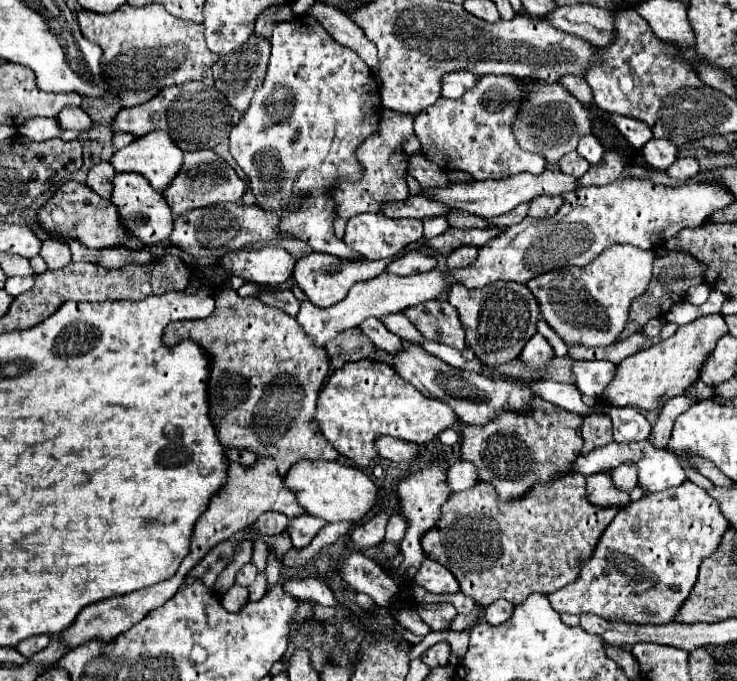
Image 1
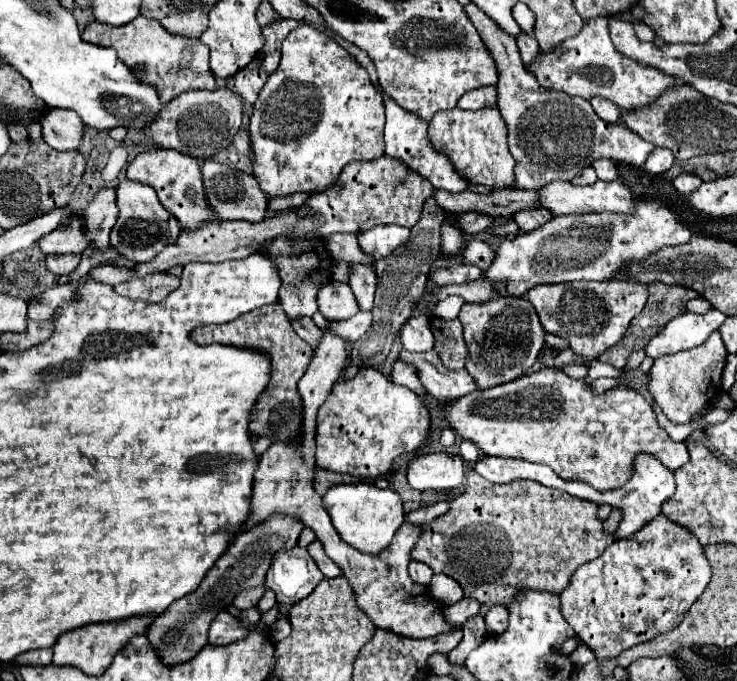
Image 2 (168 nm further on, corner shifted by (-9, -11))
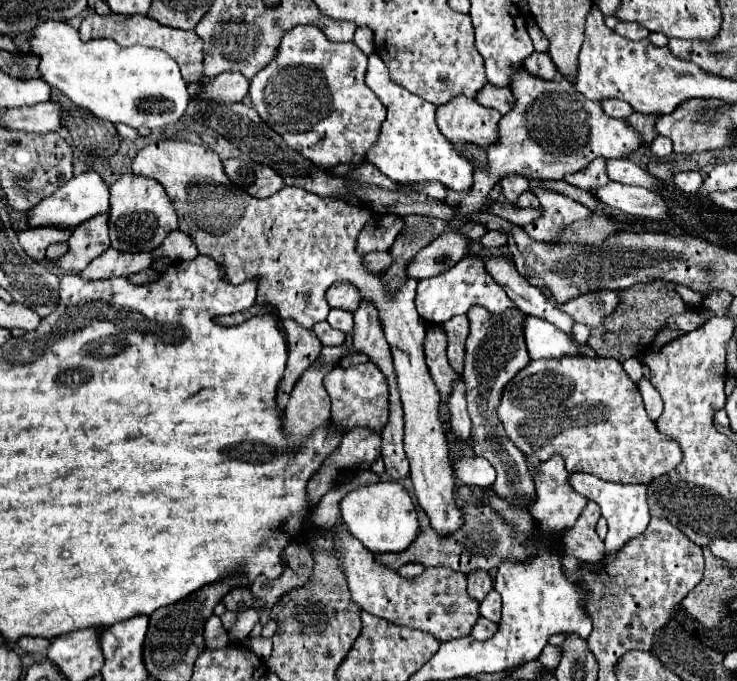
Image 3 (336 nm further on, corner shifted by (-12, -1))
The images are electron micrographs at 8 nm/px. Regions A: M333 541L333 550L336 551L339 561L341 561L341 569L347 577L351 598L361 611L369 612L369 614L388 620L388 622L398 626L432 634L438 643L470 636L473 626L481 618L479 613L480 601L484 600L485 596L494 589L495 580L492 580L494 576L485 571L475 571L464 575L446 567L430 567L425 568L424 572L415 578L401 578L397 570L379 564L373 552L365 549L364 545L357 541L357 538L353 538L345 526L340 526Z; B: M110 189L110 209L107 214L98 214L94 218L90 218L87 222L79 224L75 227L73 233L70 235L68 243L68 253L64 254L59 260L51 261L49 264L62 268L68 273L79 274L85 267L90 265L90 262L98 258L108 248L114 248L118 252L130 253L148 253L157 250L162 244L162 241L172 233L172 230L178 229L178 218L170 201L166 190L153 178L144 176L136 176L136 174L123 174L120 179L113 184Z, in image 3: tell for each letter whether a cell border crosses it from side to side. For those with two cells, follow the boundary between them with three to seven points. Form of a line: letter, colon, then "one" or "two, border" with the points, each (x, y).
A: two, border (467, 575), (466, 591), (479, 601)
B: two, border (108, 213), (107, 227), (109, 245), (111, 247)

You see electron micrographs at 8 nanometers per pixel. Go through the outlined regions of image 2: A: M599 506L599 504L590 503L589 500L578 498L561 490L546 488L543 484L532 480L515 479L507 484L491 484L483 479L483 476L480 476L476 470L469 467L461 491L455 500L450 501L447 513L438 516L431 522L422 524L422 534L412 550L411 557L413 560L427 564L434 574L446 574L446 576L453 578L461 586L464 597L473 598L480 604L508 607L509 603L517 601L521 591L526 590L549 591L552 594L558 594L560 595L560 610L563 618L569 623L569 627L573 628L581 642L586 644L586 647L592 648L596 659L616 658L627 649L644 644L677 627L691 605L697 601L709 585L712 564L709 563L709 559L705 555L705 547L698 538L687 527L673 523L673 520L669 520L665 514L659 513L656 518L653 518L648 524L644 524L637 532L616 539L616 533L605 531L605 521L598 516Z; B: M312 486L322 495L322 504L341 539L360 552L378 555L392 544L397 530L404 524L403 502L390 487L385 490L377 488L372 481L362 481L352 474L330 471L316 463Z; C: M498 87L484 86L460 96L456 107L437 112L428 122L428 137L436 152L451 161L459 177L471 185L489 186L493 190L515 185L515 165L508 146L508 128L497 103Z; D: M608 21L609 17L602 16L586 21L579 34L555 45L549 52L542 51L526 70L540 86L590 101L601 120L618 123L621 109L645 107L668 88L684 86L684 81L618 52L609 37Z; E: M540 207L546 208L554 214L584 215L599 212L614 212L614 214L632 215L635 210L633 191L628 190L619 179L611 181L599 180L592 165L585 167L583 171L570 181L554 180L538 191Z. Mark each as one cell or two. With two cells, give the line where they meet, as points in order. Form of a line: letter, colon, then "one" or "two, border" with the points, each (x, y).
A: two, border (616, 539), (591, 561), (583, 563), (570, 576), (568, 583), (560, 594)
B: two, border (360, 480), (353, 483), (334, 483), (323, 495)
C: two, border (495, 105), (478, 109), (460, 109), (456, 107)
D: two, border (590, 101), (596, 95), (599, 95), (609, 99), (620, 109)
E: two, border (597, 178), (593, 183), (587, 185), (579, 185), (569, 181)

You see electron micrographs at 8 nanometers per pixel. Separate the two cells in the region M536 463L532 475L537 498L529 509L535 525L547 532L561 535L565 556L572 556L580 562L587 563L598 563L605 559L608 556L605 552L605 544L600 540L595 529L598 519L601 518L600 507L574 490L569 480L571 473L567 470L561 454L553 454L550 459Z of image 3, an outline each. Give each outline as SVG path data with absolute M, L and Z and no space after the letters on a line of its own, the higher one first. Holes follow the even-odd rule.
M553 454L550 459L536 463L537 466L533 468L532 475L537 498L535 503L531 505L529 514L534 518L535 525L547 532L564 535L567 530L574 527L584 507L588 504L588 500L584 495L574 490L570 484L571 473L567 470L561 454Z
M588 501L574 527L561 535L565 556L572 556L587 563L598 563L608 556L604 541L600 540L595 529L600 518L600 507Z

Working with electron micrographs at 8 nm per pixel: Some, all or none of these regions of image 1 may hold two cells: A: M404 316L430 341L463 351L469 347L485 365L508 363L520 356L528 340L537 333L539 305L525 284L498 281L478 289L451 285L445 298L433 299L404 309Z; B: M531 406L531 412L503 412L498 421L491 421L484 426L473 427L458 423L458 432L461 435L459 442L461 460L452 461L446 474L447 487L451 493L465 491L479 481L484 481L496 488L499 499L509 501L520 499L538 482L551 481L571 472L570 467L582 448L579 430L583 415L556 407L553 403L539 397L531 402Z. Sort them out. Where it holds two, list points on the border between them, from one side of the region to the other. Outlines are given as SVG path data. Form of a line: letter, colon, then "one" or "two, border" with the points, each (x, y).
A: two, border (445, 297), (457, 311), (458, 320), (463, 328), (465, 344), (467, 346)
B: two, border (461, 460), (469, 460), (477, 468), (480, 480)

